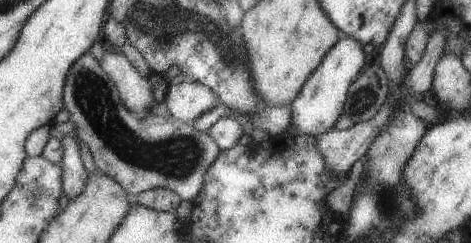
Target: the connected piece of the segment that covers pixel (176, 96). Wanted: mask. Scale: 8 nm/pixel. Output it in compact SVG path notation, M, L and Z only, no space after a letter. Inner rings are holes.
M195 80L169 84L164 102L173 117L190 125L201 114L220 104L217 95L208 86Z

